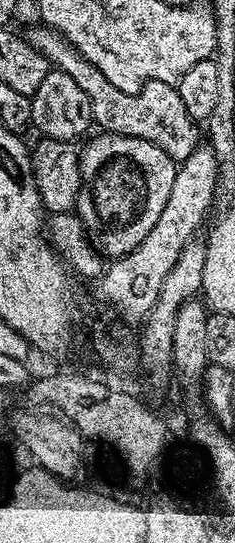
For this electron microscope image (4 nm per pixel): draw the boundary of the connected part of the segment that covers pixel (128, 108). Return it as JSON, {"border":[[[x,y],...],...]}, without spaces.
{"border":[[[37,25],[24,31],[24,37],[46,60],[51,68],[68,73],[84,93],[88,93],[88,101],[92,101],[92,113],[95,124],[103,132],[115,135],[127,135],[148,141],[160,149],[169,159],[181,161],[186,159],[200,146],[198,139],[199,124],[184,109],[184,101],[180,101],[180,93],[171,84],[164,81],[145,83],[139,91],[121,91],[83,57],[69,41],[51,27]]]}

